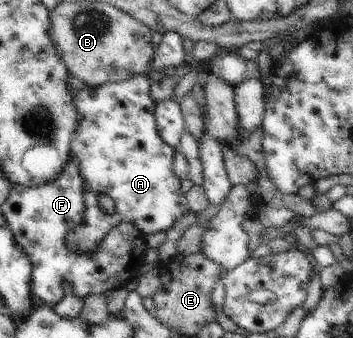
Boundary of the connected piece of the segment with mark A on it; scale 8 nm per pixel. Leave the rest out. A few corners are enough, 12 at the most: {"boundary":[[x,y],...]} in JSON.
{"boundary":[[147,73],[67,76],[83,178],[72,254],[191,212]]}

